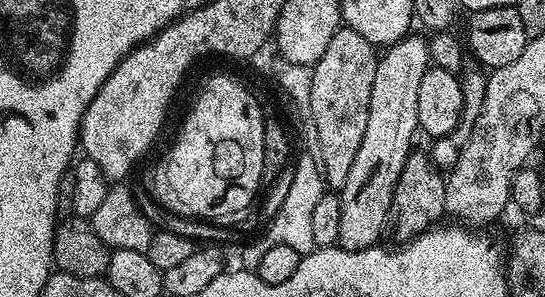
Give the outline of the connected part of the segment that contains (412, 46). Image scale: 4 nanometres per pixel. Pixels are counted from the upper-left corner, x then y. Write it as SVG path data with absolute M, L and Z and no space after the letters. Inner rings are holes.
M415 32L408 34L379 54L377 76L373 76L373 93L369 96L369 124L365 124L365 137L361 139L361 148L357 148L357 156L353 156L349 176L345 176L345 184L338 191L341 204L341 236L337 245L342 250L364 250L370 246L380 245L382 238L379 237L382 234L384 237L388 229L393 188L397 188L397 180L405 168L405 160L413 153L411 141L419 130L417 92L421 85L421 76L425 76L427 67L432 65L428 39L418 38L417 34Z

